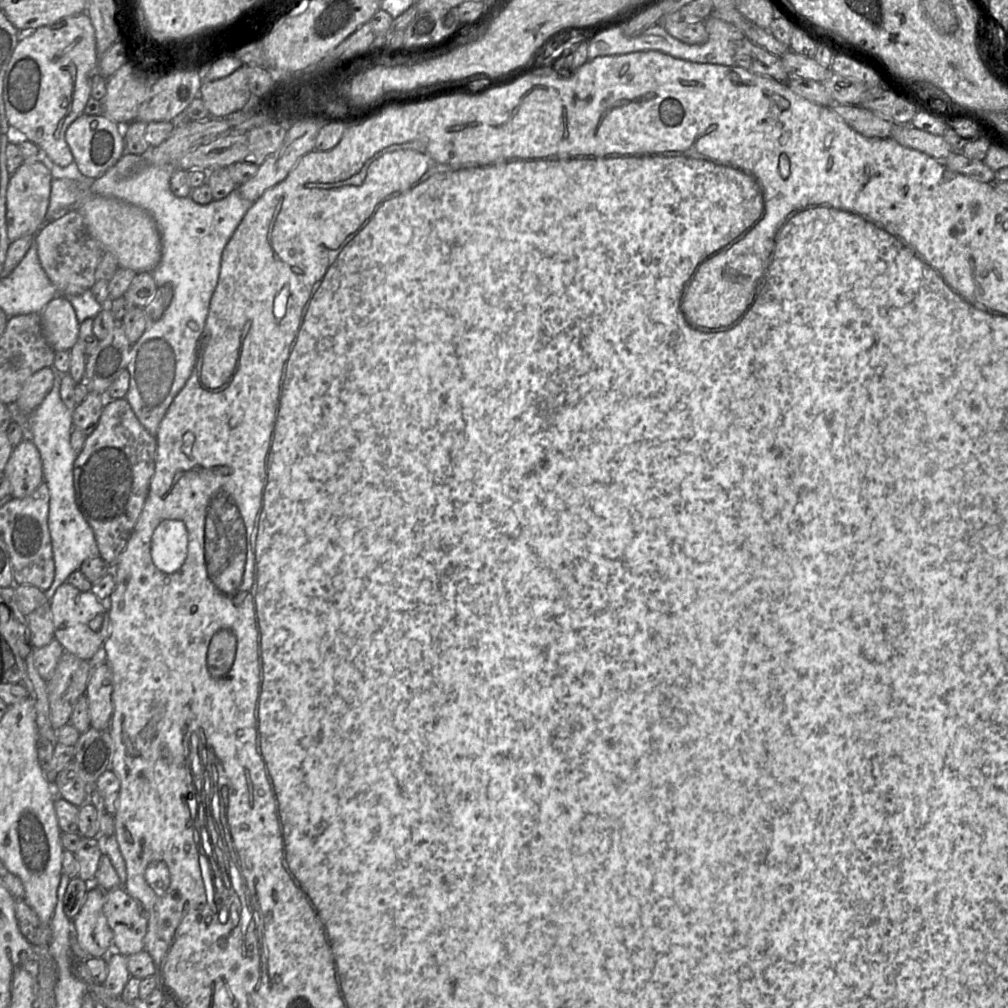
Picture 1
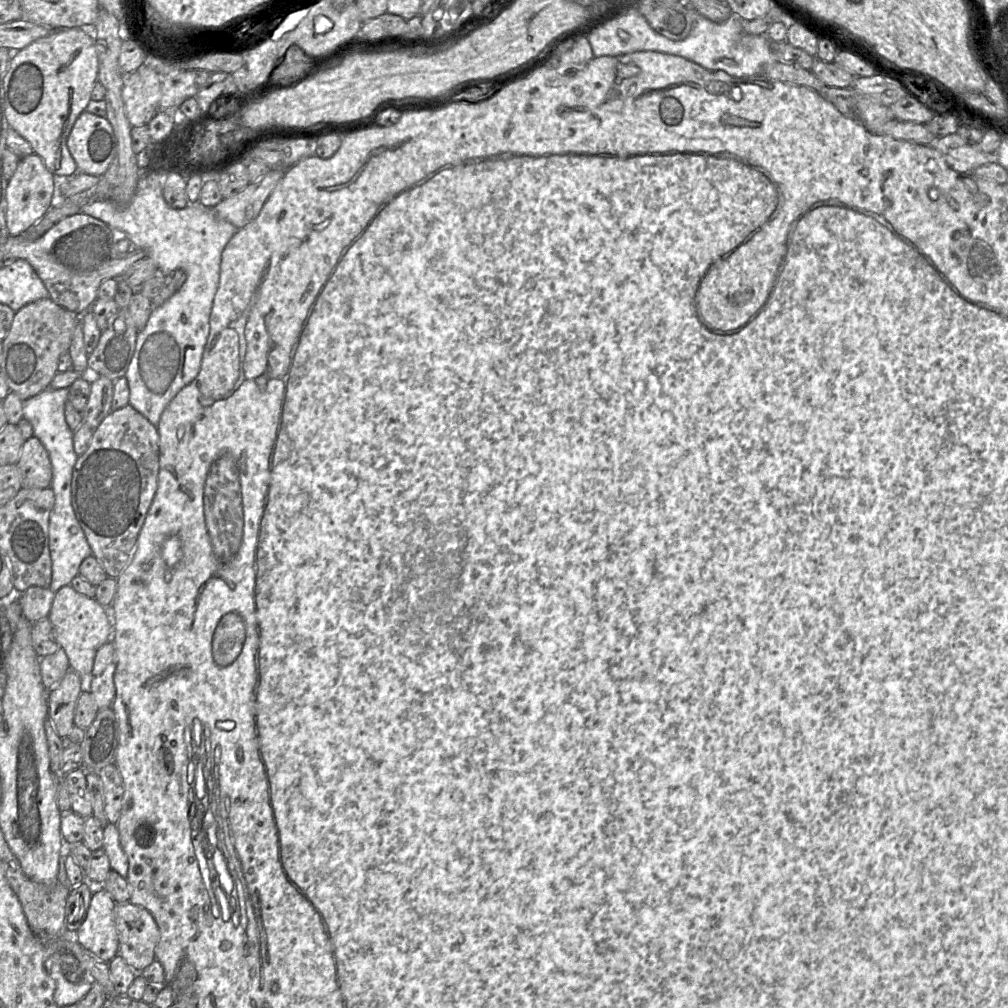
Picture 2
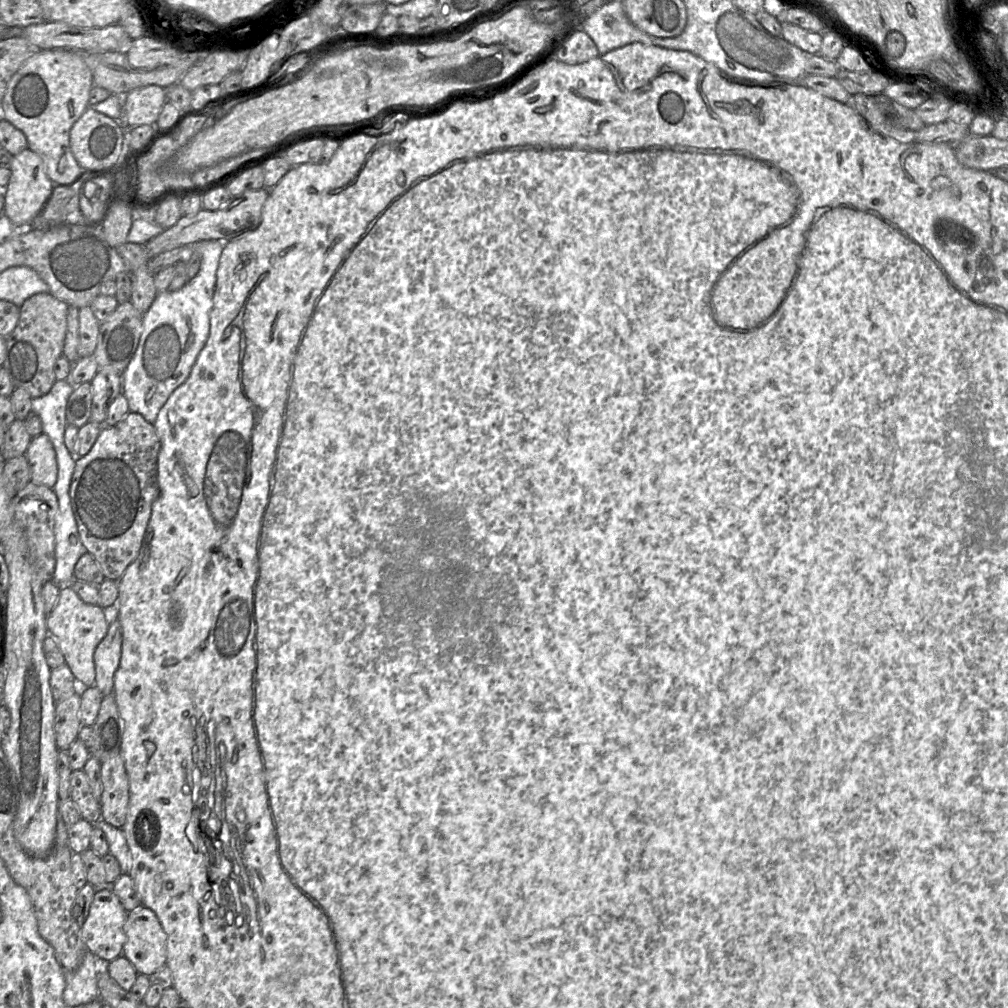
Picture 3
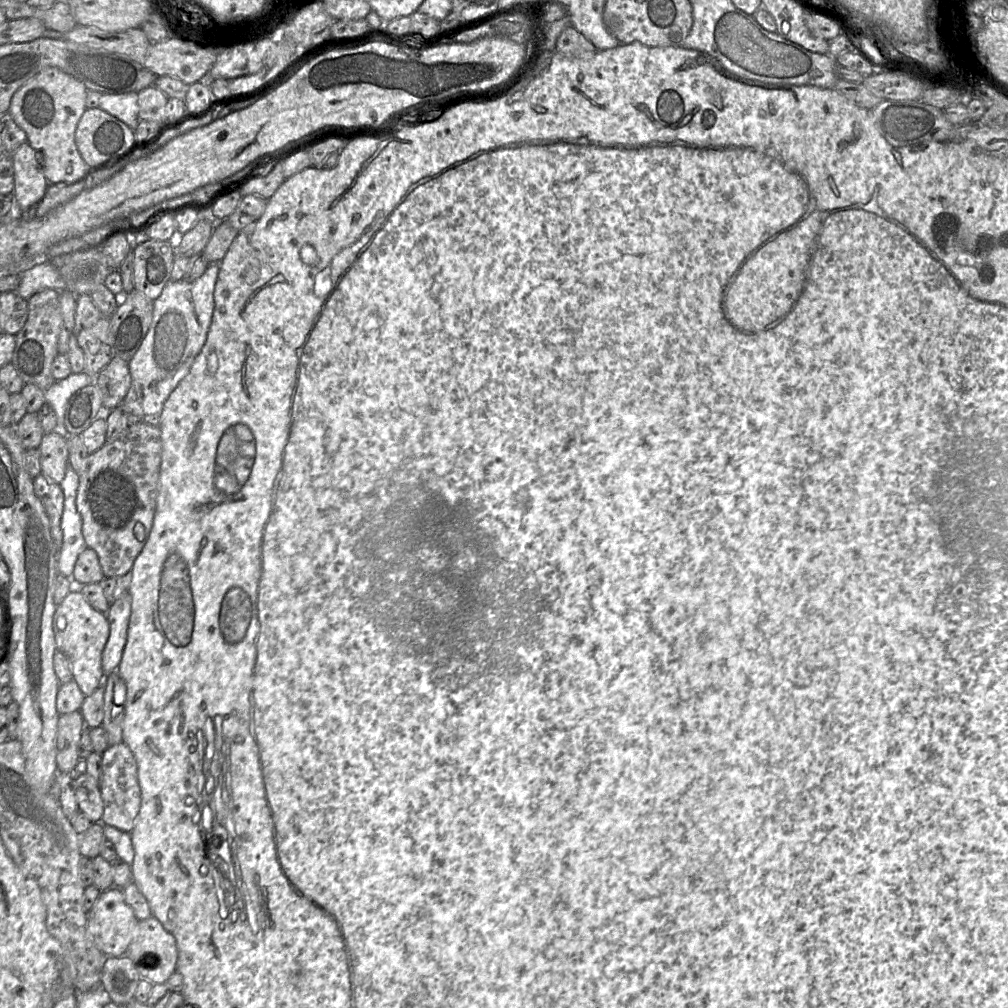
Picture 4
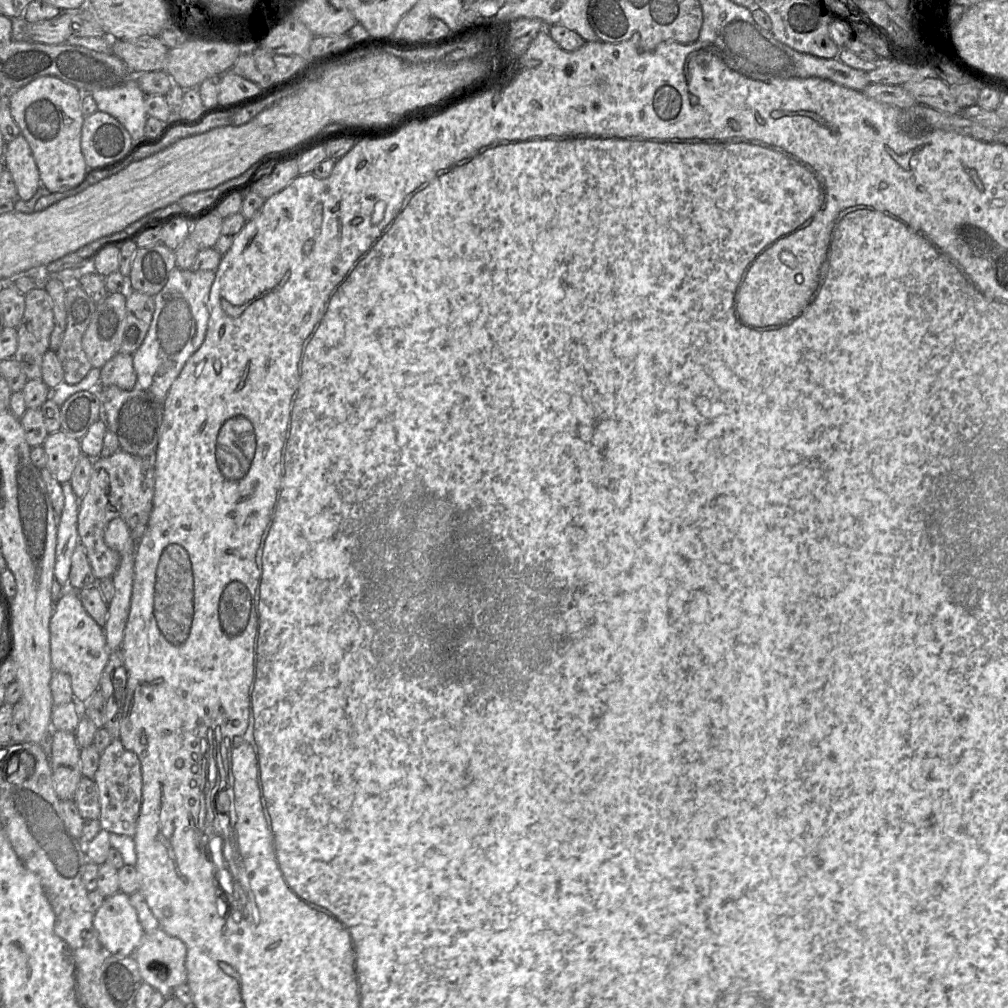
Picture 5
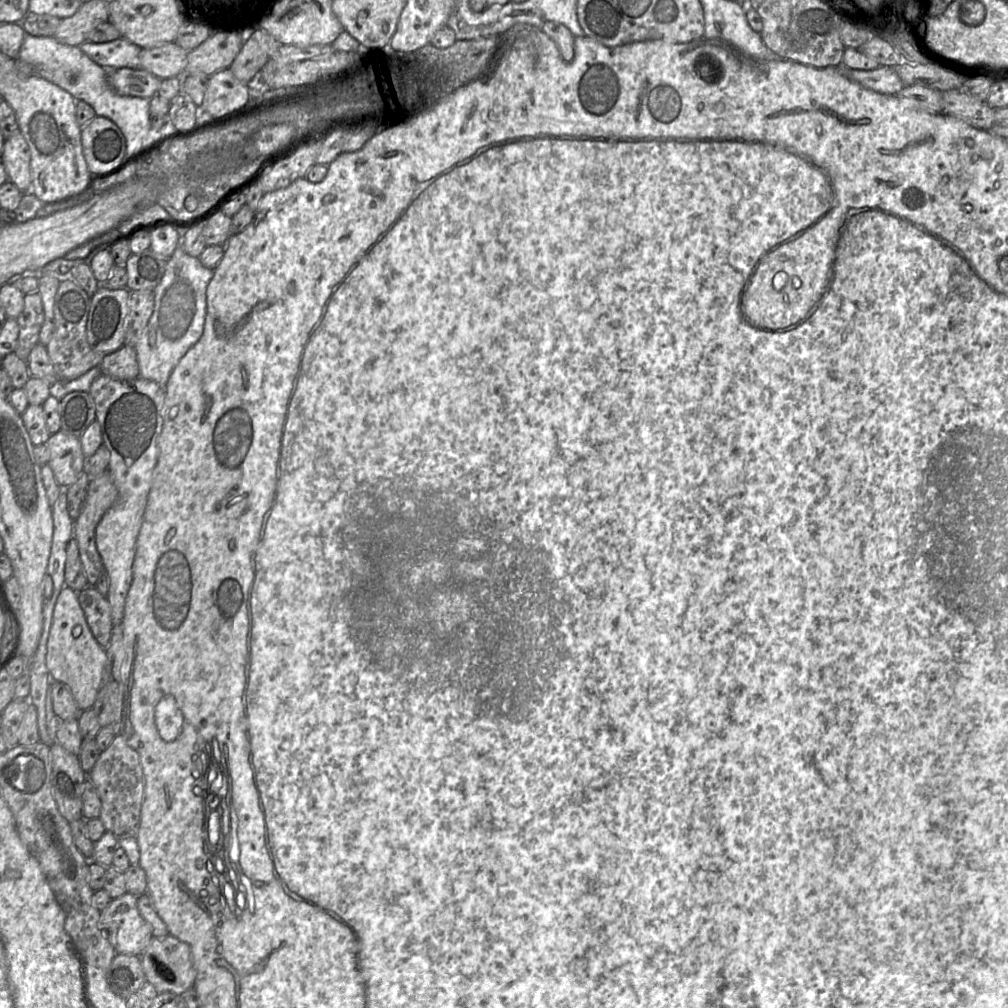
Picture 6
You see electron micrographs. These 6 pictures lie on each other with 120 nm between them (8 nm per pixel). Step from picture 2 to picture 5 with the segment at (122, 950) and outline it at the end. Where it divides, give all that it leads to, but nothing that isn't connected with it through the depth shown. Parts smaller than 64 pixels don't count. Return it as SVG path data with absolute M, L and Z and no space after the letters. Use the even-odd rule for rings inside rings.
M161 928L147 931L133 954L143 982L162 993L187 983L186 955L186 945Z

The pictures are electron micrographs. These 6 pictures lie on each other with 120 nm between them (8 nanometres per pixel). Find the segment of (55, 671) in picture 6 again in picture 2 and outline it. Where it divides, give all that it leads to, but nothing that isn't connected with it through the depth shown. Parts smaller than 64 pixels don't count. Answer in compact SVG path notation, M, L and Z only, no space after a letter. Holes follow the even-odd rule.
M67 585L55 592L48 619L52 624L55 640L67 655L70 669L88 678L97 650L111 641L113 608L103 607L95 598L86 597Z

